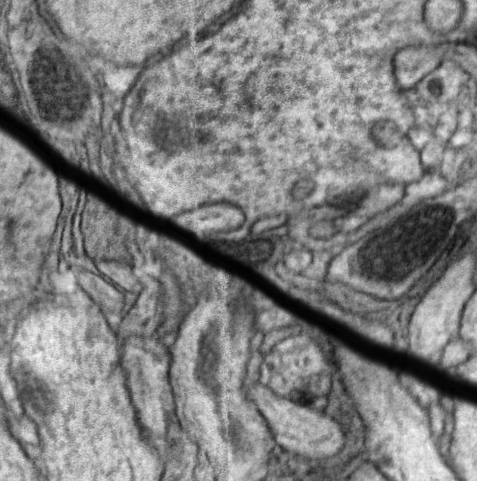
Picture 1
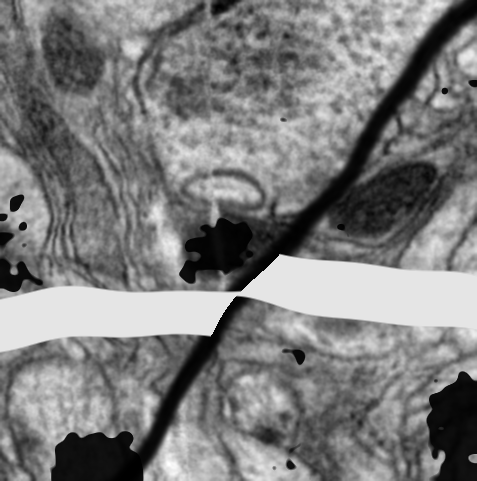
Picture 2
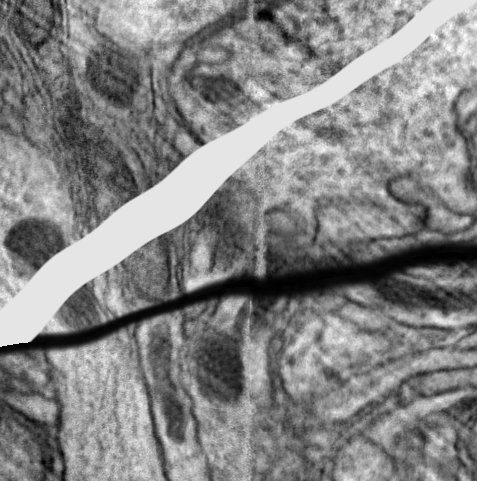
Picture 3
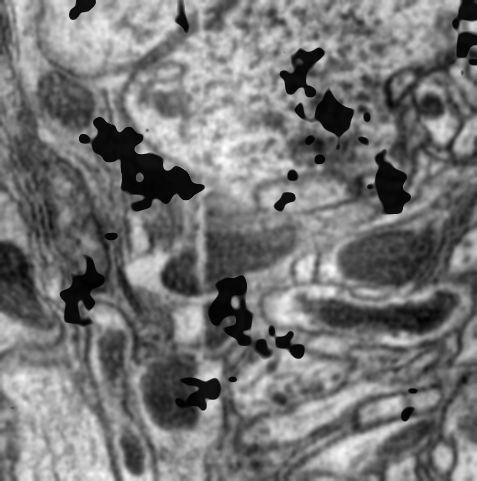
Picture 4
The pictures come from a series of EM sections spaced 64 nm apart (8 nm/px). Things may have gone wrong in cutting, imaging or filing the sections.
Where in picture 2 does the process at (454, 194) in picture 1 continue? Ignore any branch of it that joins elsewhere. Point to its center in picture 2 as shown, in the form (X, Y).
(371, 215)

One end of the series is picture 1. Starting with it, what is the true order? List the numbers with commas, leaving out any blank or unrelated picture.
1, 2, 3, 4

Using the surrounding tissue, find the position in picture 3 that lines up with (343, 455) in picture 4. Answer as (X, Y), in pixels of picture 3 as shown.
(386, 432)

